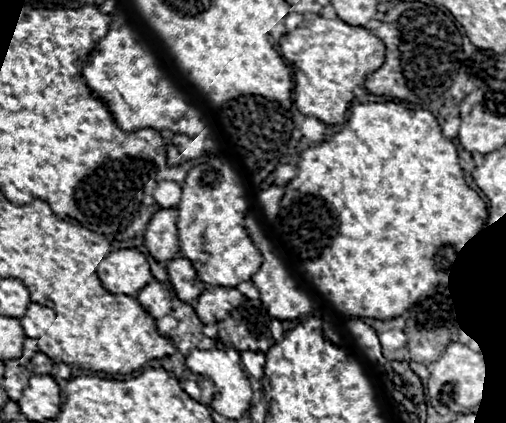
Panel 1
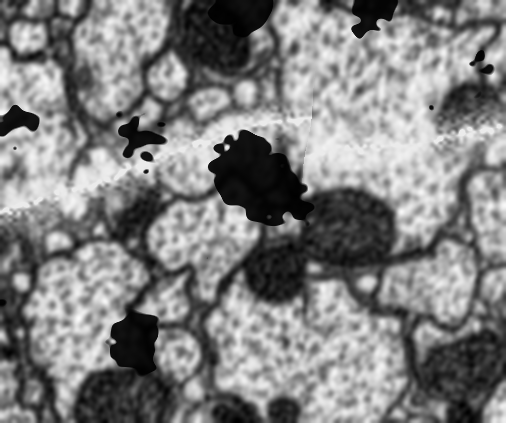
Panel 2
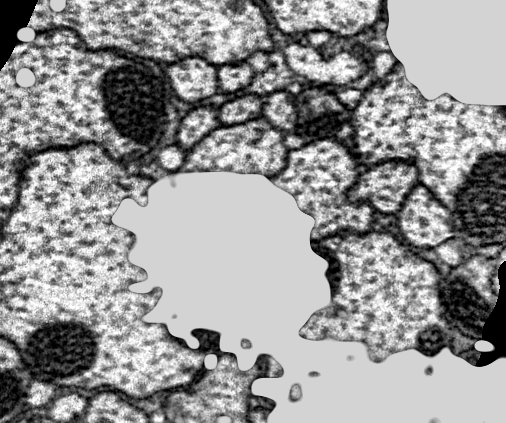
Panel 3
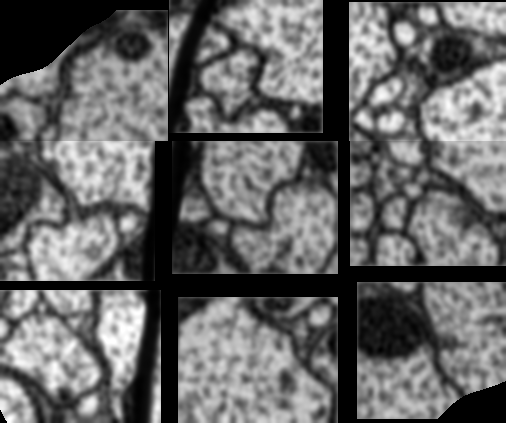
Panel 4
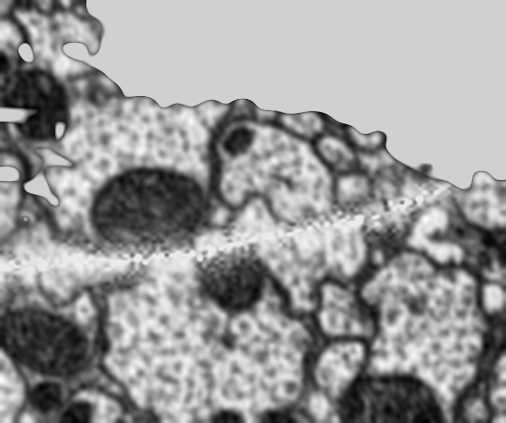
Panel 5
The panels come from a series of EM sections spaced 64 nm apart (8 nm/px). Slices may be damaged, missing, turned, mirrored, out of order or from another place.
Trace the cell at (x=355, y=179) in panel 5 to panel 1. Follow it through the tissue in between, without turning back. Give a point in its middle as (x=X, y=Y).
(x=215, y=305)

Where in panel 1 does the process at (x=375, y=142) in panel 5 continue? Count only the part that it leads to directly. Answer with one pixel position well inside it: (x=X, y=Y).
(x=154, y=297)

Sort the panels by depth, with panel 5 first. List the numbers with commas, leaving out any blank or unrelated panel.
5, 4, 2, 3, 1

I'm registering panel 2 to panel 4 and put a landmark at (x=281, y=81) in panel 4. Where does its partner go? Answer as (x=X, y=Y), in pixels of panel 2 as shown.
(x=128, y=277)

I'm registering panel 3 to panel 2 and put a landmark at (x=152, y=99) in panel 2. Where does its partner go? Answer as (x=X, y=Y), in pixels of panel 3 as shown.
(x=219, y=72)

